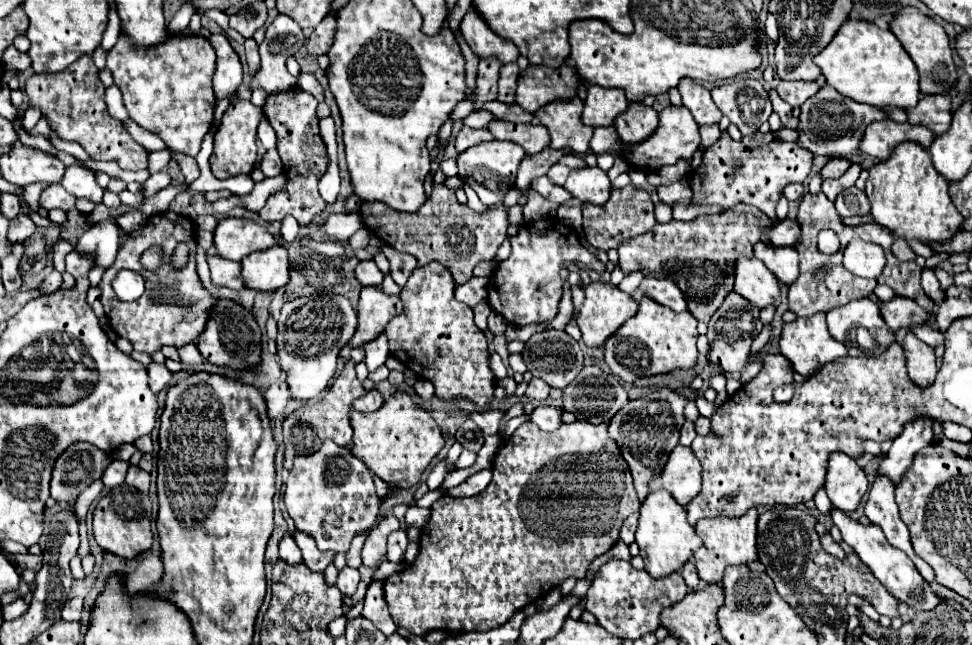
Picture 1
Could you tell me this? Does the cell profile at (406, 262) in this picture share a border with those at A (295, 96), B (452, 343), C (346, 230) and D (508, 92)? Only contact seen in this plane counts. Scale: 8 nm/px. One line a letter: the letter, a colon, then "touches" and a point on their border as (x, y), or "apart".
A: apart
B: touches (409, 277)
C: apart
D: apart

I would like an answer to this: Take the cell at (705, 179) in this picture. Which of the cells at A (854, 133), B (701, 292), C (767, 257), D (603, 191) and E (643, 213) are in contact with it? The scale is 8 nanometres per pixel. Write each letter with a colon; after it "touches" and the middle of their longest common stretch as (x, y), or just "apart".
A: touches (803, 148)
B: touches (755, 207)
C: apart
D: apart
E: apart

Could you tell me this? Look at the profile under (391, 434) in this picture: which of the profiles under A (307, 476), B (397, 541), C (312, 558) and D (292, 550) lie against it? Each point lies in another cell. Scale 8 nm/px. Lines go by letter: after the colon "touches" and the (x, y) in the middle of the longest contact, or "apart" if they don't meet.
A: touches (362, 460)
B: apart
C: apart
D: apart

